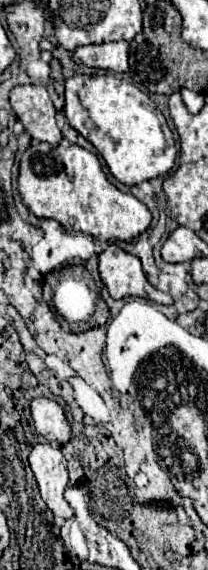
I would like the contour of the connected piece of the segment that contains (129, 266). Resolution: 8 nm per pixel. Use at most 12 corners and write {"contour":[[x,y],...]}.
{"contour":[[114,243],[100,253],[98,271],[114,299],[142,297],[172,305],[148,283],[140,259]]}

